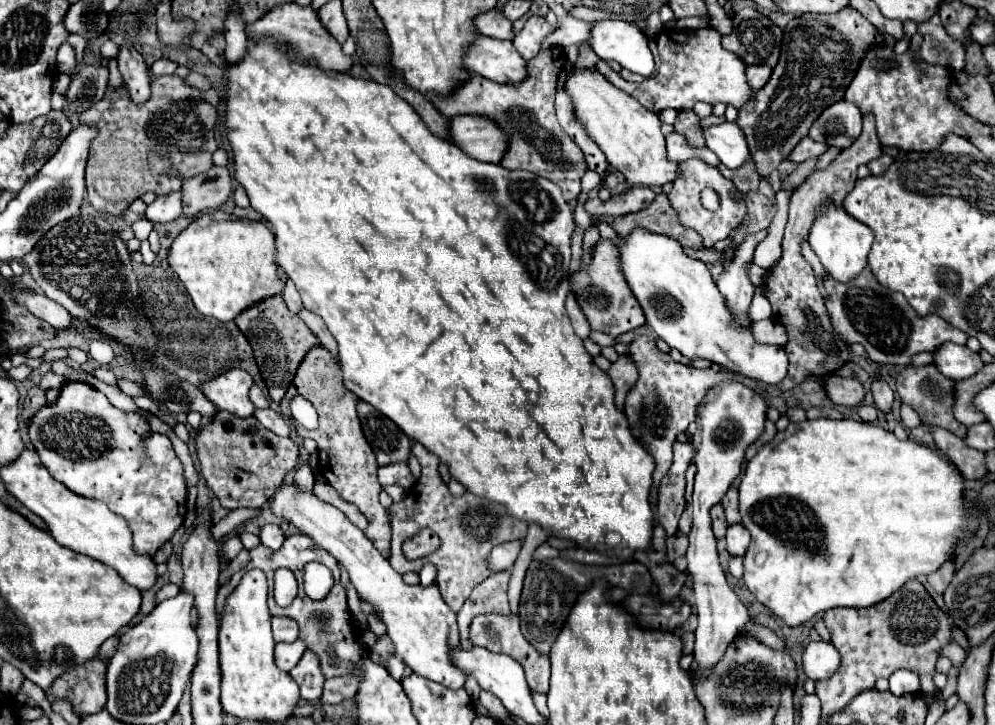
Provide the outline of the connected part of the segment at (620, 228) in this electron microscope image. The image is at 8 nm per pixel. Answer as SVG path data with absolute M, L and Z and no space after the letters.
M657 194L653 204L637 214L627 214L627 216L621 216L617 220L615 218L609 218L609 220L601 218L601 220L611 224L613 230L617 232L617 236L621 236L621 238L629 236L633 228L643 228L643 230L649 230L653 234L669 236L669 238L681 242L683 246L701 250L701 238L693 230L683 228L677 222L677 214L669 206L669 200L665 194Z

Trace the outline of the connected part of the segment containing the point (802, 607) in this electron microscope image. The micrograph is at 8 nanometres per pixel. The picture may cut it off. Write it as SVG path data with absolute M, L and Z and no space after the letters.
M817 418L817 420L805 420L799 424L789 424L785 434L779 432L773 444L763 446L753 460L749 460L745 474L741 478L739 486L739 510L743 516L743 526L751 532L751 546L743 558L745 562L745 576L743 582L749 592L755 594L755 598L767 606L777 618L781 618L787 626L797 628L809 622L819 612L825 612L829 608L845 606L845 608L869 608L877 602L883 602L893 592L897 592L909 578L927 576L929 572L939 570L947 560L957 558L957 548L961 542L967 542L979 528L979 522L973 518L973 514L965 508L965 484L961 470L949 462L943 454L939 454L933 446L925 446L913 438L899 440L893 432L877 426L877 424L865 424L857 420L829 420L829 418Z

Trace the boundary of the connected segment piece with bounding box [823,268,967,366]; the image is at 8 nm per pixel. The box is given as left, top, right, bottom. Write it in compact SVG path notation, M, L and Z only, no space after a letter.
M869 268L847 284L835 282L831 276L825 276L823 286L829 292L827 310L835 332L849 344L863 344L869 360L873 362L909 366L911 358L919 352L933 352L945 342L967 342L967 336L961 330L949 326L941 316L919 316L901 292L893 292L881 286Z

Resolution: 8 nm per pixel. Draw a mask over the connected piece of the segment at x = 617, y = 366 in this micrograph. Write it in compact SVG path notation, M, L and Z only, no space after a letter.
M623 354L623 356L619 356L619 360L615 364L611 364L607 374L615 386L615 404L619 410L623 410L625 396L631 390L631 386L637 382L637 368L631 362L631 358Z

